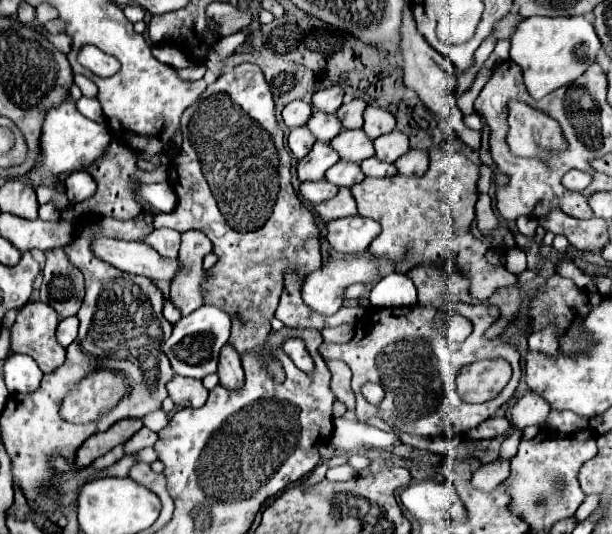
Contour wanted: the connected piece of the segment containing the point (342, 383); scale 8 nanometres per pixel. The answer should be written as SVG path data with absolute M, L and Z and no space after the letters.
M328 359L326 361L328 365L328 371L332 373L332 381L330 381L330 389L334 391L336 399L342 401L348 409L354 409L354 393L350 389L350 367L342 361L336 361L336 359Z

